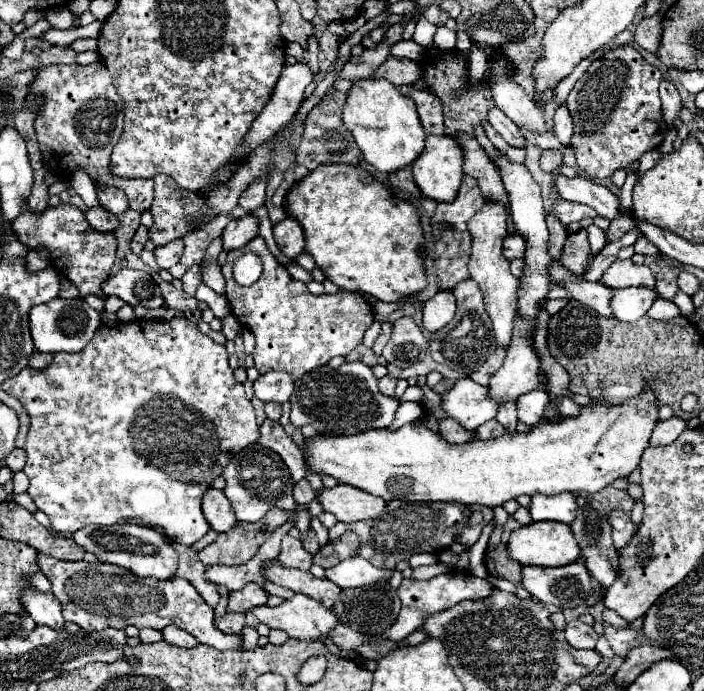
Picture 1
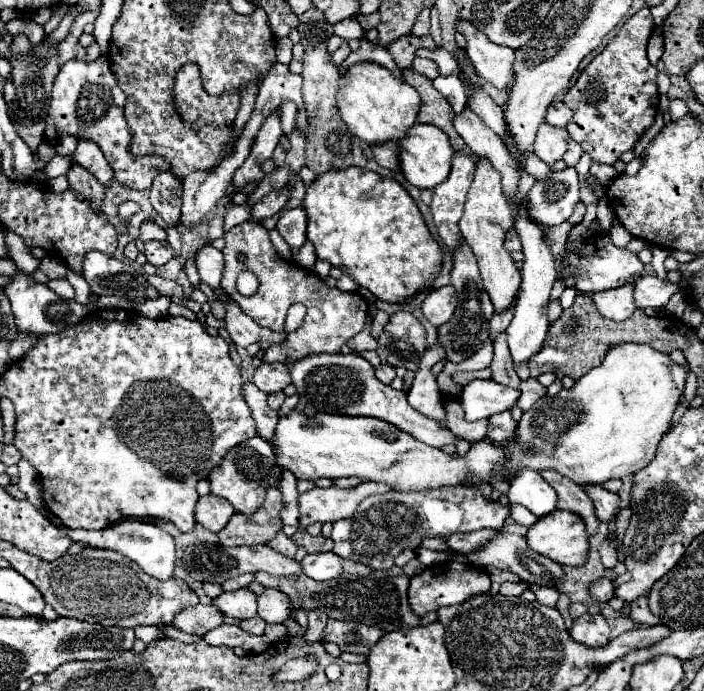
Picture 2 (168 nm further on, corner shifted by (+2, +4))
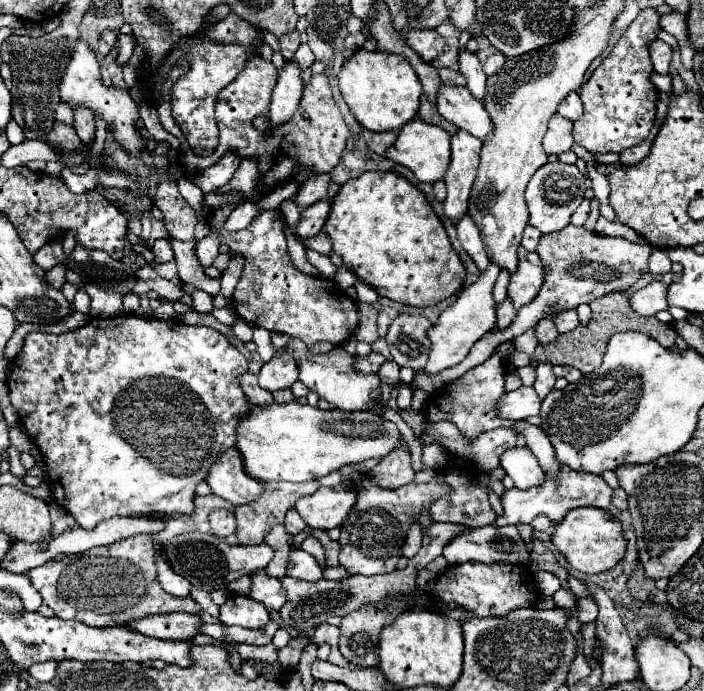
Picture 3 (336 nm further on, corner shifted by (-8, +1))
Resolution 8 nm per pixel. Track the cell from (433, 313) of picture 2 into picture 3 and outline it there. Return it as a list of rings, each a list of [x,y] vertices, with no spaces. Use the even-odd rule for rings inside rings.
[[[489,264],[487,272],[483,276],[479,276],[479,280],[463,290],[459,290],[455,302],[445,308],[437,320],[437,324],[429,330],[429,338],[431,338],[431,352],[429,352],[429,360],[427,366],[423,368],[423,374],[427,376],[435,376],[439,372],[443,372],[445,368],[451,368],[455,364],[459,364],[471,350],[471,346],[487,332],[491,332],[495,328],[497,316],[495,316],[495,308],[493,308],[493,284],[495,278],[499,276],[499,268],[495,264]]]

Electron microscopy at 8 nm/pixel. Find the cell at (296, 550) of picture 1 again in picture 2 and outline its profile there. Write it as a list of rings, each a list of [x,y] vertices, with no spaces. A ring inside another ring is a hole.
[[[279,531],[279,533],[273,537],[273,541],[269,541],[269,547],[273,547],[273,549],[279,551],[279,553],[283,553],[285,557],[293,557],[295,551],[297,551],[297,545],[295,545],[283,531]]]

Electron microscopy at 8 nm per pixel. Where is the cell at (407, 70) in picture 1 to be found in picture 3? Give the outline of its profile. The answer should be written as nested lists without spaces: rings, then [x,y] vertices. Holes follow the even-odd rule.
[[[415,30],[407,34],[407,44],[425,60],[431,62],[443,50],[443,38],[435,30]]]

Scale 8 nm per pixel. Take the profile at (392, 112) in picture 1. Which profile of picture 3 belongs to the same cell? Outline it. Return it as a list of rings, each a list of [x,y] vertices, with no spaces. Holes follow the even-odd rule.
[[[361,48],[343,64],[337,78],[341,96],[351,108],[355,120],[371,132],[399,130],[419,112],[419,98],[423,94],[423,86],[419,76],[415,76],[413,68],[401,56],[379,50],[367,52]]]

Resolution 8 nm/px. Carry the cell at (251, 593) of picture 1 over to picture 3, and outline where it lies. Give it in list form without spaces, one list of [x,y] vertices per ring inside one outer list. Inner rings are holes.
[[[233,594],[221,606],[219,620],[227,626],[235,624],[235,626],[243,626],[243,628],[261,628],[269,622],[269,612],[263,608],[263,604],[259,604],[251,596]]]

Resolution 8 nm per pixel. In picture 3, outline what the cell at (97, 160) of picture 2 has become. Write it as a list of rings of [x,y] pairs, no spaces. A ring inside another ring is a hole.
[[[87,108],[75,110],[75,132],[87,146],[95,142],[95,118],[91,116],[91,112],[87,112]]]

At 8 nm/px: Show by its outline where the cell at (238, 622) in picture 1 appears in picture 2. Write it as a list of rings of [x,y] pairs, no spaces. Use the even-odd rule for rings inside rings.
[[[195,605],[185,609],[183,613],[179,613],[171,625],[175,629],[181,629],[185,633],[193,633],[203,637],[207,631],[223,625],[223,613],[219,613],[213,605]]]

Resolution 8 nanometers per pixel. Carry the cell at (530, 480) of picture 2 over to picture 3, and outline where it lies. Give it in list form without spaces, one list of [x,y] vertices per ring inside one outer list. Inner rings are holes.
[[[511,448],[501,456],[501,468],[513,478],[515,488],[529,490],[541,486],[545,480],[535,456],[529,448]]]

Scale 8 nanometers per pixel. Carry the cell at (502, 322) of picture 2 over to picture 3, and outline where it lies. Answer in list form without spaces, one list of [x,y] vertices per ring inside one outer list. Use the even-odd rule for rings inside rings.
[[[523,246],[519,248],[519,266],[515,276],[509,282],[509,294],[513,308],[519,310],[523,304],[535,300],[539,288],[543,284],[543,264],[535,252],[527,252]]]

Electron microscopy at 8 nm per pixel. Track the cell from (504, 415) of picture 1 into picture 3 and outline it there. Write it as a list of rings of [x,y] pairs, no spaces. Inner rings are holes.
[[[505,300],[505,302],[499,306],[499,310],[497,310],[497,328],[499,328],[499,330],[507,330],[507,328],[511,326],[515,314],[517,314],[517,312],[515,312],[515,308],[511,308],[511,302]]]

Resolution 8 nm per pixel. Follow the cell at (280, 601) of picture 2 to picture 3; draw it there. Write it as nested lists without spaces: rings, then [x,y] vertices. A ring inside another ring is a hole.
[[[259,570],[253,574],[253,586],[251,594],[253,600],[261,602],[267,610],[281,610],[285,604],[285,592],[277,578],[267,578],[265,570]]]

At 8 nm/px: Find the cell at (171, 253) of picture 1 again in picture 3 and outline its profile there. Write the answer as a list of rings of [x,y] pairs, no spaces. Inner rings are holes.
[[[157,240],[157,242],[151,246],[151,250],[153,250],[157,262],[171,262],[171,260],[173,260],[173,250],[171,250],[171,246],[169,246],[169,240]]]

